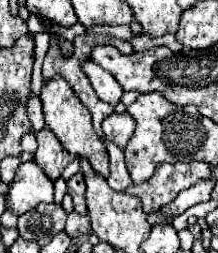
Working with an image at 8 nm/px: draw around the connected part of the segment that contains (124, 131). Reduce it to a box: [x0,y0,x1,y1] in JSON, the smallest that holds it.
[103,113,135,149]

